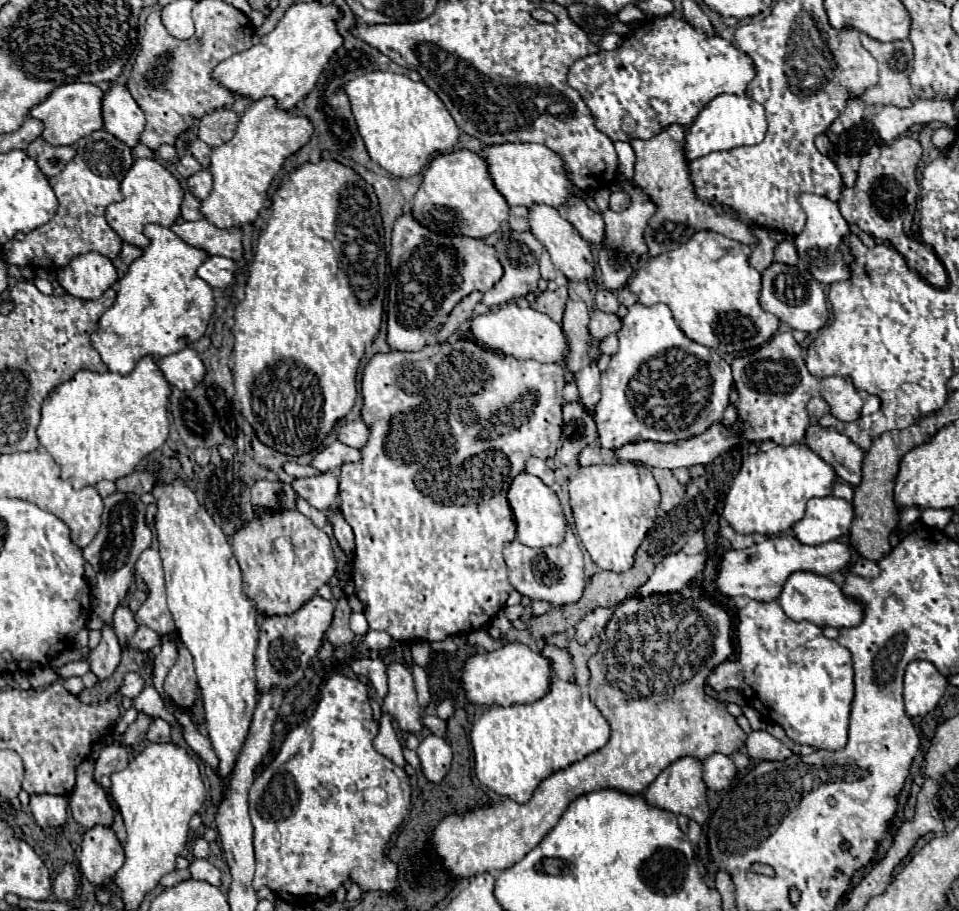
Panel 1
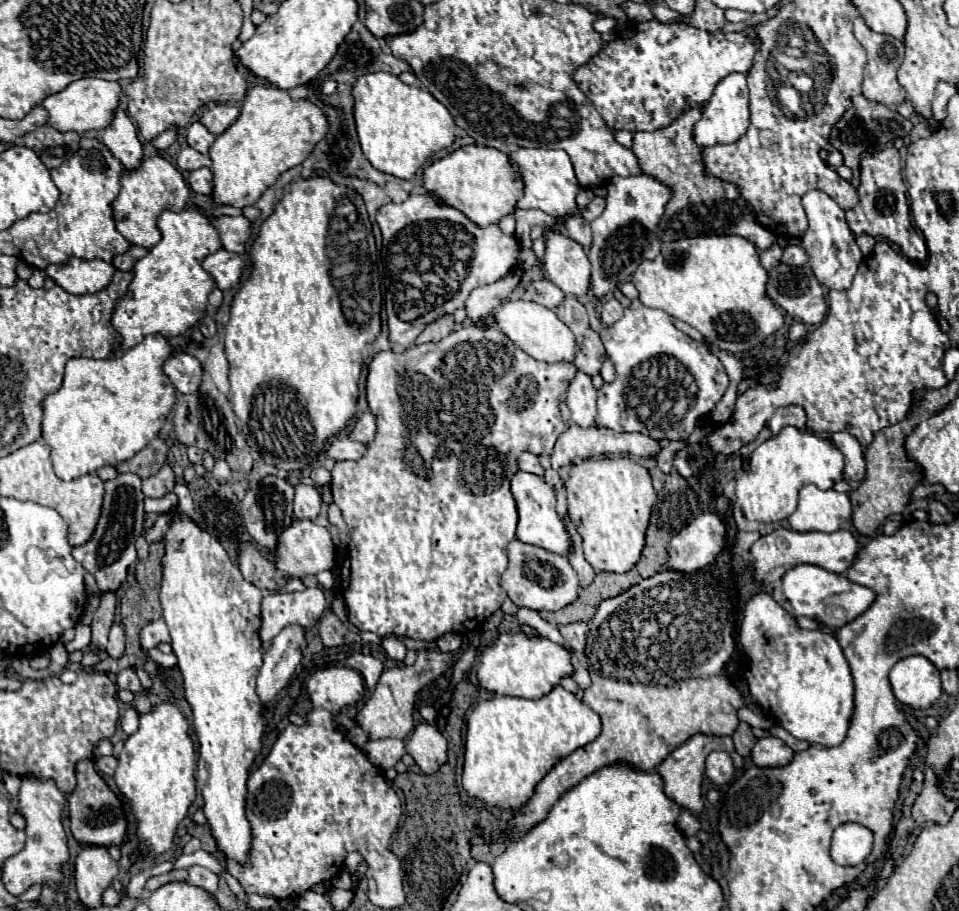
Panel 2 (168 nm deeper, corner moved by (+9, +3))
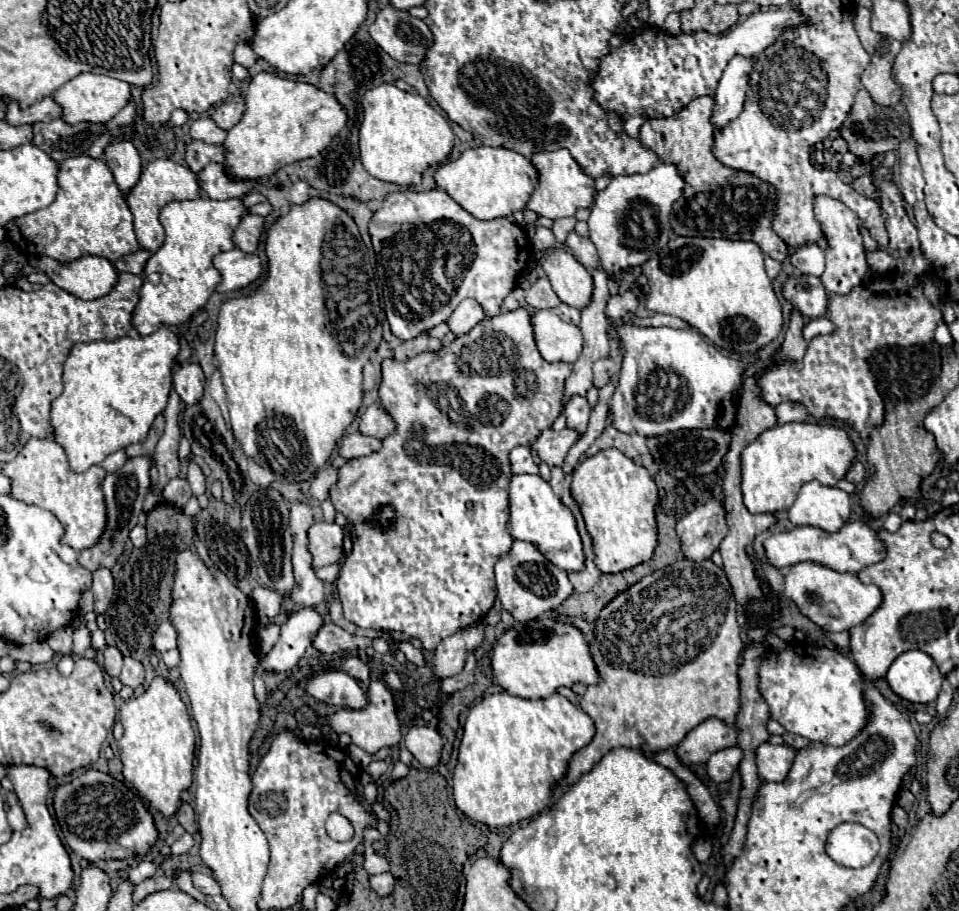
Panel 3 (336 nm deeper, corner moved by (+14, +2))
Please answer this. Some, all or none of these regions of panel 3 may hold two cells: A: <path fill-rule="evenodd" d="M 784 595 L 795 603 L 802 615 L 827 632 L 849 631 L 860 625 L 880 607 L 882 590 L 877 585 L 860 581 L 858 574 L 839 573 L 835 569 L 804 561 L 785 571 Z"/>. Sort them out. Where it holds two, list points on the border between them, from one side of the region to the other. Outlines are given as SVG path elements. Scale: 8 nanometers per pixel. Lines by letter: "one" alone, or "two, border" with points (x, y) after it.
A: one

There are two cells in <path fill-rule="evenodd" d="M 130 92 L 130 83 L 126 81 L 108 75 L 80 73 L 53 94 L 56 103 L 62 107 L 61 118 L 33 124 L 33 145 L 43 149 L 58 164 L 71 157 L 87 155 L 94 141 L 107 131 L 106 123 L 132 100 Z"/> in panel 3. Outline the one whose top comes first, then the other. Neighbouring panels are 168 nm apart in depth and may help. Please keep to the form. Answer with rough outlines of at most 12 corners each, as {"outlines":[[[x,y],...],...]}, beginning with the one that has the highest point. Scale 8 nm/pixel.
{"outlines":[[[82,72],[53,97],[61,119],[106,124],[132,100],[130,83]],[[33,124],[33,145],[59,164],[87,155],[106,124]]]}

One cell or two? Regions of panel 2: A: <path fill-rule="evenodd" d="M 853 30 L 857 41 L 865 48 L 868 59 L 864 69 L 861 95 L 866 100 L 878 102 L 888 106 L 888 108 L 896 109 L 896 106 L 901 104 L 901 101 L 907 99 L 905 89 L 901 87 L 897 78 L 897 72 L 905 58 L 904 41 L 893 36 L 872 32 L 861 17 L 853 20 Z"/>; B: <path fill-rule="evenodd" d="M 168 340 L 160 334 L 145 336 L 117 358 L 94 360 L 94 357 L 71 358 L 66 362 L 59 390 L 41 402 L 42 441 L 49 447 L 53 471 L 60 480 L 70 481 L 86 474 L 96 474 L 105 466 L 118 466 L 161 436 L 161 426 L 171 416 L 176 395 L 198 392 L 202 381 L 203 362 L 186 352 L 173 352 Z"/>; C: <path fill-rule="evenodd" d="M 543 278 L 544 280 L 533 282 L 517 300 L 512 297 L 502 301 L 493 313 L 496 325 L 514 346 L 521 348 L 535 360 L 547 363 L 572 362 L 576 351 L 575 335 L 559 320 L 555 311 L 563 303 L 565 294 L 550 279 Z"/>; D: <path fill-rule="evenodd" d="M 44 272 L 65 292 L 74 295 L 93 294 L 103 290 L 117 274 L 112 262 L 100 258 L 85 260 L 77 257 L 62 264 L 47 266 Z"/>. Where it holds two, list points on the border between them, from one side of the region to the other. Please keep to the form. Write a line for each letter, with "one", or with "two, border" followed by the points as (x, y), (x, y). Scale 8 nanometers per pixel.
A: one
B: two, border (173, 352), (162, 362), (161, 366), (162, 371), (177, 393)
C: two, border (520, 296), (523, 300), (534, 301), (554, 310)
D: one

